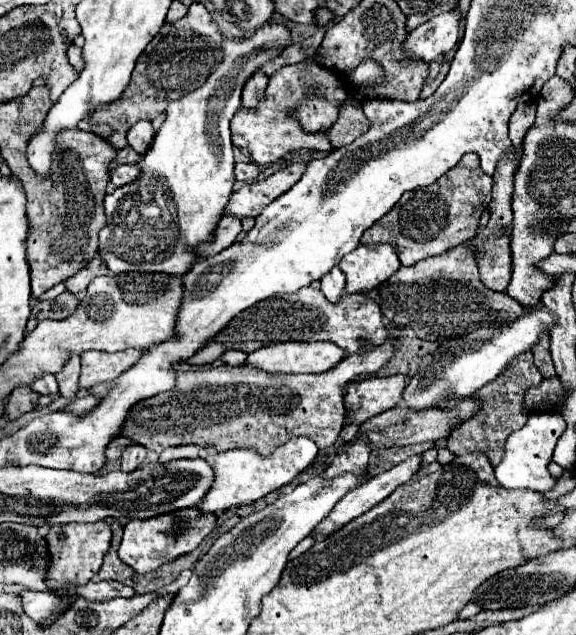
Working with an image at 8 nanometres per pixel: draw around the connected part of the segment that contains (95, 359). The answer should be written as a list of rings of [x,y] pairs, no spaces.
[[[125,349],[119,353],[99,353],[99,351],[87,351],[81,353],[81,389],[93,389],[99,383],[107,383],[117,379],[125,369],[135,365],[135,361],[141,357],[141,351],[137,349]]]

